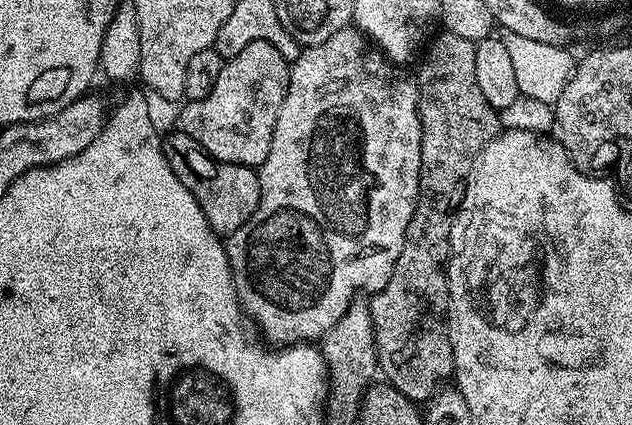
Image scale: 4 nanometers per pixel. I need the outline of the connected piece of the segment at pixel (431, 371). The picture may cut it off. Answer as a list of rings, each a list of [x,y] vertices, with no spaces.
[[[444,29],[439,33],[439,36],[436,34],[426,44],[422,52],[423,64],[419,67],[419,75],[417,74],[421,125],[421,169],[417,205],[413,209],[403,248],[385,289],[374,292],[369,299],[382,378],[392,383],[401,393],[405,393],[405,397],[420,405],[426,404],[440,384],[452,378],[455,369],[451,338],[447,332],[449,300],[446,266],[449,262],[447,254],[451,251],[451,214],[464,202],[469,173],[474,171],[483,146],[501,130],[499,112],[489,105],[489,101],[485,101],[481,88],[477,86],[476,42]]]

